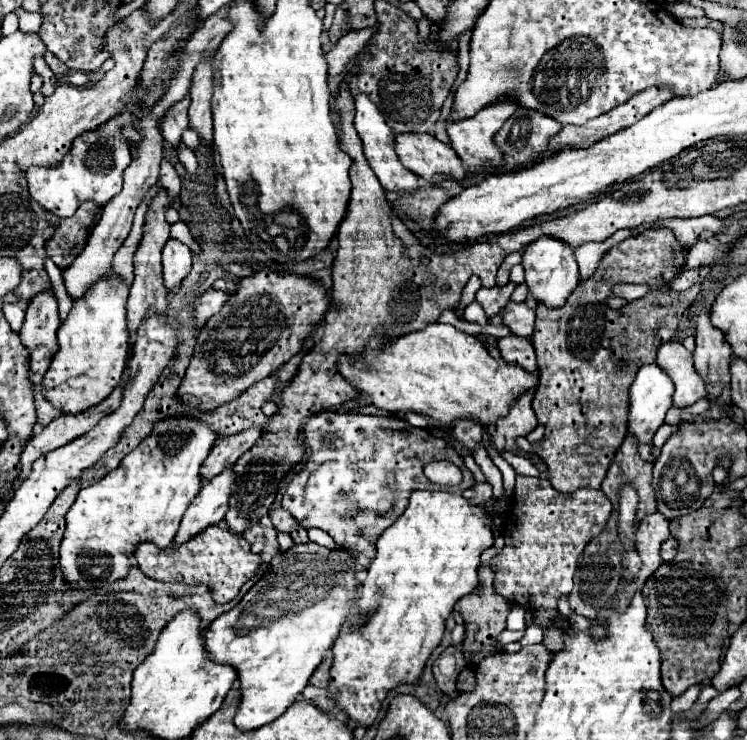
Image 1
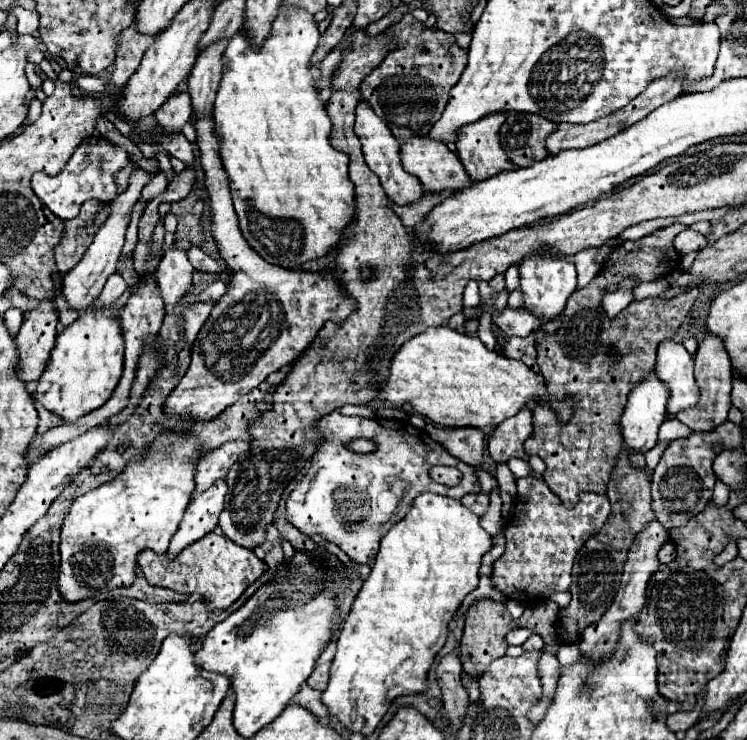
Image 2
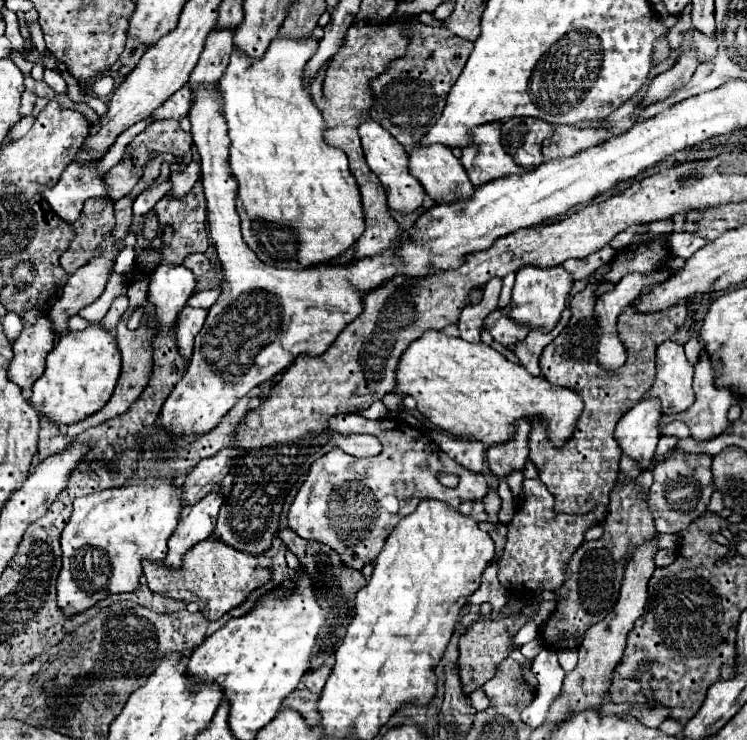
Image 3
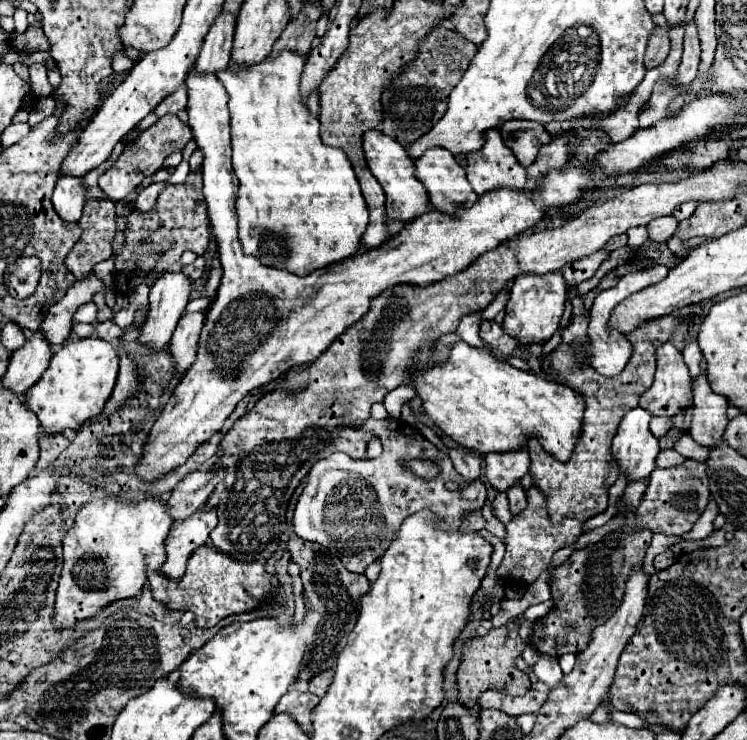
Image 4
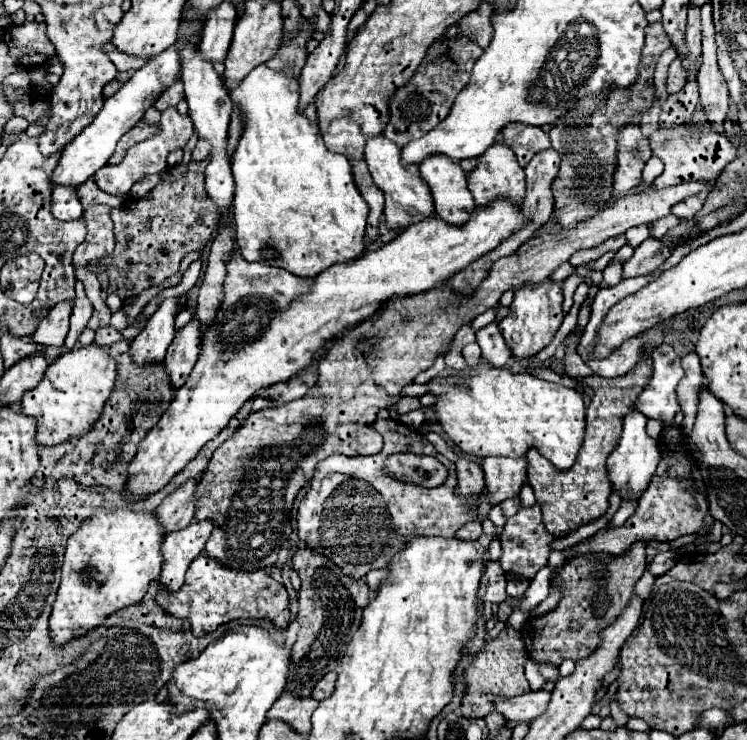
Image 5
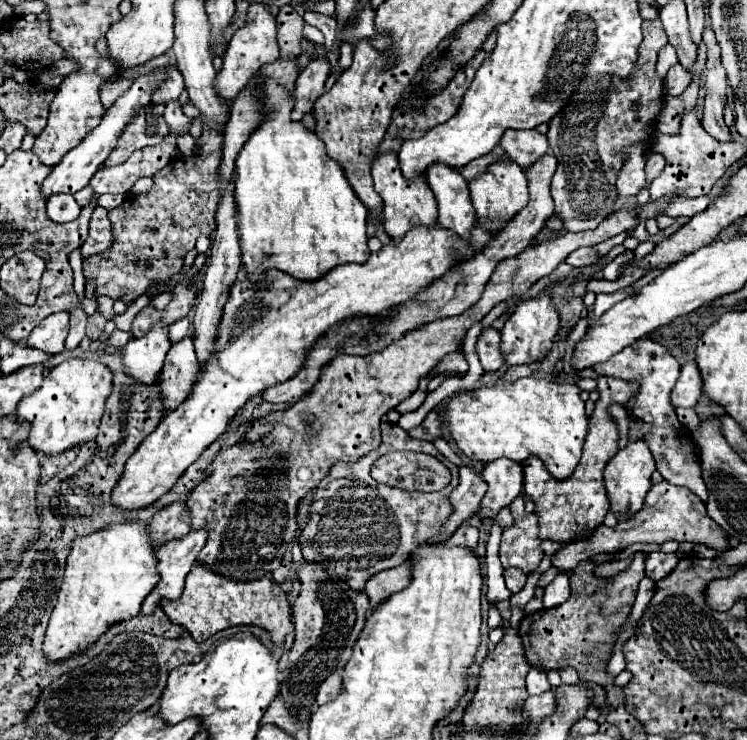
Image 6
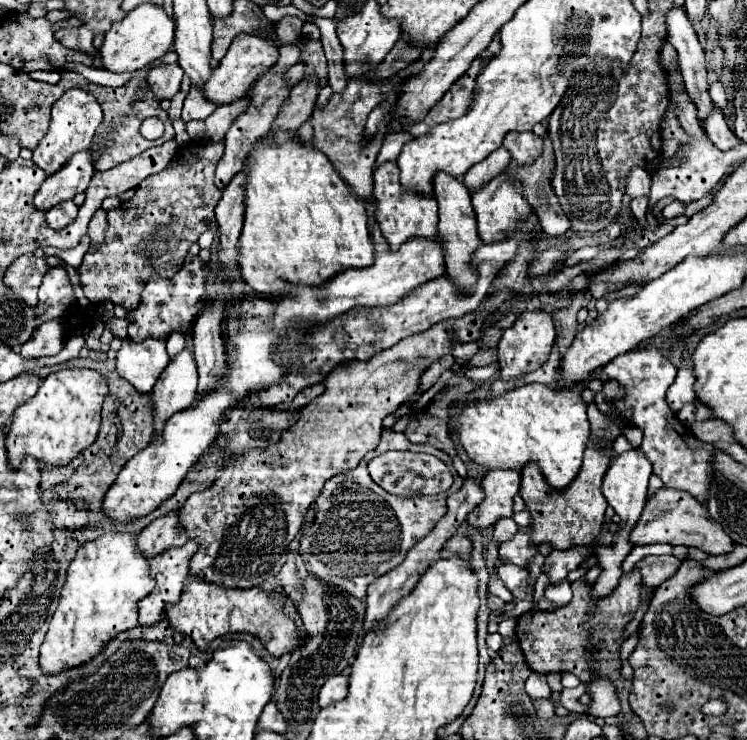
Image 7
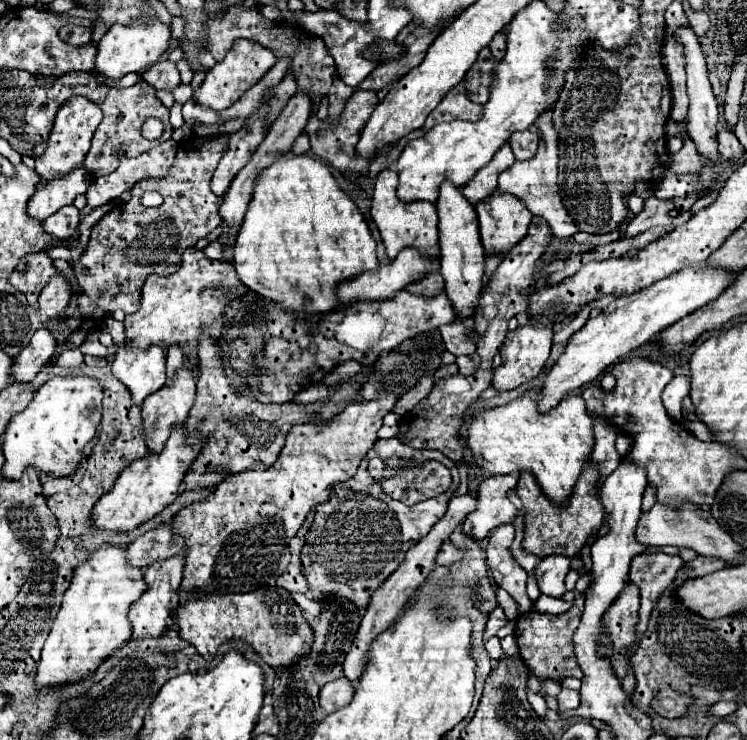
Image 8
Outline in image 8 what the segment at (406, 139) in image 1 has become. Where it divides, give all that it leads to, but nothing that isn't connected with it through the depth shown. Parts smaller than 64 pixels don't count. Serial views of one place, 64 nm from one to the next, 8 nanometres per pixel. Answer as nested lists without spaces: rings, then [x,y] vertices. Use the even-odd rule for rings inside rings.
[[[444,182],[440,188],[440,198],[436,202],[438,208],[438,230],[440,230],[440,274],[446,282],[446,294],[458,312],[458,318],[474,316],[480,306],[480,290],[482,290],[482,272],[484,272],[484,248],[478,232],[478,218],[470,202],[462,196],[460,188],[452,182]]]

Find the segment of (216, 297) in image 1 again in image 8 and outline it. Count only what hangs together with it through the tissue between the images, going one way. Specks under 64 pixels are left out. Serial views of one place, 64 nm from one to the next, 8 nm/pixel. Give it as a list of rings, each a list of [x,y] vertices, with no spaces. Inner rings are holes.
[[[184,362],[184,366],[178,370],[176,378],[172,380],[172,386],[164,386],[158,392],[154,392],[152,396],[148,396],[142,402],[142,430],[144,430],[144,440],[150,452],[158,454],[162,452],[172,426],[184,424],[184,420],[188,418],[188,412],[194,404],[194,394],[196,394],[196,378],[194,378],[194,370]]]

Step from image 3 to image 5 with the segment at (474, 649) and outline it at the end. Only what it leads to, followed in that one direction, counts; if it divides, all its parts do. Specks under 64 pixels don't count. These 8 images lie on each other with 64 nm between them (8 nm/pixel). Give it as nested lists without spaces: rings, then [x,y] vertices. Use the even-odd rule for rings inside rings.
[[[502,630],[502,634],[498,638],[488,640],[484,650],[474,656],[472,666],[464,674],[468,690],[464,694],[460,714],[466,716],[468,720],[486,718],[488,714],[496,712],[494,702],[498,698],[512,698],[512,696],[526,694],[530,688],[528,688],[528,682],[524,678],[524,664],[526,664],[526,648],[522,644],[520,634],[518,636],[506,636],[506,630]]]

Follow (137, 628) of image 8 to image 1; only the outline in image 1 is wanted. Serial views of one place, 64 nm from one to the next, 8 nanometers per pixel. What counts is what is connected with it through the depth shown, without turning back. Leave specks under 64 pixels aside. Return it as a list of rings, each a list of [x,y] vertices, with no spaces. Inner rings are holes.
[[[228,468],[200,488],[198,496],[190,502],[180,522],[180,528],[172,542],[174,546],[184,544],[186,540],[192,540],[192,536],[206,530],[210,524],[218,524],[224,518],[228,510],[228,496],[230,496],[230,488],[234,480],[236,476],[232,468]]]

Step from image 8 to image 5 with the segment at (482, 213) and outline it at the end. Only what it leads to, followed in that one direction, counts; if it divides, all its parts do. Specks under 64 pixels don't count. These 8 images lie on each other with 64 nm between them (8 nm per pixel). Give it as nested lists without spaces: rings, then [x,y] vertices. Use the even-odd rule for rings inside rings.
[[[496,142],[478,160],[478,168],[468,174],[468,188],[474,196],[476,208],[482,208],[486,200],[498,200],[498,196],[518,200],[518,204],[524,202],[524,168],[508,146]]]

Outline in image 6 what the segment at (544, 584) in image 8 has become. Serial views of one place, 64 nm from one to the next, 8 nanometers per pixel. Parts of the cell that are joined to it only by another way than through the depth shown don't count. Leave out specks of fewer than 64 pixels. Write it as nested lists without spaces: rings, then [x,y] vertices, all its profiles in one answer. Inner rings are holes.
[[[660,482],[660,484],[654,484],[650,488],[650,492],[646,494],[646,500],[644,500],[644,508],[634,518],[630,518],[624,524],[618,524],[614,528],[608,528],[608,526],[602,524],[594,532],[592,538],[578,540],[578,542],[562,546],[552,556],[552,566],[558,568],[560,572],[572,572],[582,560],[588,560],[594,554],[600,554],[600,552],[610,554],[610,552],[616,552],[616,550],[626,548],[630,544],[636,544],[636,542],[662,544],[666,540],[704,544],[704,546],[714,548],[718,552],[724,552],[724,550],[730,548],[728,536],[724,534],[724,530],[718,524],[714,524],[714,520],[710,520],[710,516],[706,514],[704,502],[696,494],[692,494],[688,488],[680,488],[680,486],[672,486],[668,482]]]

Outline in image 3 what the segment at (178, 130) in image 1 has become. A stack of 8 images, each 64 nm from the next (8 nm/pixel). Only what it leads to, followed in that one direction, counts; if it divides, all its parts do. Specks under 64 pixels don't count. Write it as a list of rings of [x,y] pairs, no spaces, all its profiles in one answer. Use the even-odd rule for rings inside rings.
[[[186,84],[176,94],[172,94],[162,106],[158,106],[156,112],[152,114],[152,118],[156,118],[156,120],[164,120],[164,118],[182,120],[184,116],[188,116],[190,102],[192,102],[192,92],[190,92],[190,86]]]

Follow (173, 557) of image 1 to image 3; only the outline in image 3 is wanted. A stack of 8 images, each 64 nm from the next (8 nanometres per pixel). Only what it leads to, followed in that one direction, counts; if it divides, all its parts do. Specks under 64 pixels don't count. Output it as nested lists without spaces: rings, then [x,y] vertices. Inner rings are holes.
[[[214,538],[198,542],[194,548],[190,548],[180,570],[170,570],[164,564],[154,564],[148,560],[142,566],[148,588],[152,592],[182,602],[196,602],[200,612],[206,614],[206,620],[222,618],[232,608],[240,606],[252,590],[264,586],[272,578],[272,572],[268,568],[262,568],[256,556],[238,552]]]

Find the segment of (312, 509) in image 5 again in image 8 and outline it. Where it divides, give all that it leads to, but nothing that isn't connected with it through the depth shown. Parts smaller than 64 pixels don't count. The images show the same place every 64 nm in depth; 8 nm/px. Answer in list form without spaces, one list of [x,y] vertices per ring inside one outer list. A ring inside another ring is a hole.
[[[398,438],[390,440],[378,440],[374,448],[366,454],[366,458],[360,462],[360,468],[354,478],[348,482],[340,482],[334,486],[330,500],[326,504],[316,506],[314,522],[306,534],[306,544],[302,548],[302,570],[308,580],[308,588],[312,592],[312,600],[320,602],[328,600],[330,596],[346,598],[356,608],[366,608],[370,604],[370,596],[374,594],[374,588],[394,572],[400,562],[404,560],[406,550],[422,540],[432,526],[446,514],[446,504],[452,492],[458,488],[460,476],[458,466],[446,458],[442,452],[436,450],[414,450],[406,444],[402,444]],[[370,458],[386,458],[386,460],[408,460],[408,466],[424,464],[428,460],[436,460],[444,464],[452,472],[452,486],[448,492],[424,500],[416,506],[406,506],[382,492],[382,486],[374,482],[368,472],[368,460]]]

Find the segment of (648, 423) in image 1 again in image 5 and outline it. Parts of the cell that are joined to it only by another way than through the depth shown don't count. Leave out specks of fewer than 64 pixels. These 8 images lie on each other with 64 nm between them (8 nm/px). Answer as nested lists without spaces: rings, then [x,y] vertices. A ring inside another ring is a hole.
[[[632,410],[630,414],[624,416],[624,430],[622,430],[622,438],[616,446],[616,450],[608,456],[606,468],[608,468],[608,480],[612,482],[612,490],[620,496],[620,498],[632,498],[638,500],[642,496],[642,492],[648,488],[650,478],[654,476],[656,468],[660,462],[660,452],[658,452],[658,444],[654,442],[654,438],[650,438],[646,434],[646,416],[642,416],[640,412]]]

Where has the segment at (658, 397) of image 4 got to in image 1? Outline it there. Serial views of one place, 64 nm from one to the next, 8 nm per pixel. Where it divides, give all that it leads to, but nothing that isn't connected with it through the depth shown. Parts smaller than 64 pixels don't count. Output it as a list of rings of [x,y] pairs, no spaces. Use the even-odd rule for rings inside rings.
[[[668,342],[658,348],[658,366],[670,376],[674,382],[674,396],[672,406],[674,408],[686,408],[698,402],[706,396],[704,380],[698,376],[692,356],[680,342]]]

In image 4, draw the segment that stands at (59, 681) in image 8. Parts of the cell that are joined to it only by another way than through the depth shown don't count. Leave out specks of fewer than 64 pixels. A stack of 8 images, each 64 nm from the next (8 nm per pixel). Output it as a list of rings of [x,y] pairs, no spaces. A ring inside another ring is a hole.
[[[104,496],[102,500],[92,500],[78,510],[74,526],[64,538],[64,566],[56,592],[54,624],[58,630],[74,628],[80,620],[94,618],[102,608],[110,606],[122,598],[134,598],[142,592],[146,584],[146,572],[160,572],[160,566],[166,560],[164,540],[172,528],[172,518],[168,516],[166,504],[160,498],[148,498],[138,504],[122,502],[116,496]]]

